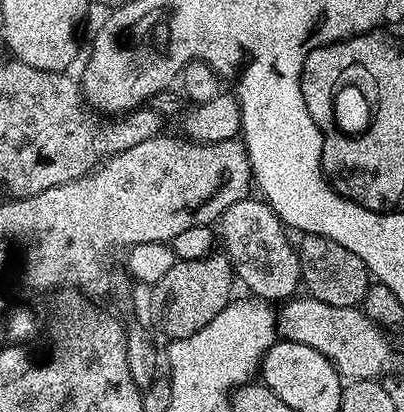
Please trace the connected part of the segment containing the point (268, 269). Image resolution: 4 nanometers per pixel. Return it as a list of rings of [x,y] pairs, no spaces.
[[[255,196],[232,203],[221,216],[219,236],[220,239],[222,236],[226,246],[226,255],[233,266],[239,269],[240,277],[242,274],[245,278],[251,278],[247,286],[251,292],[248,293],[258,299],[266,302],[286,301],[302,283],[299,254],[294,245],[291,246],[287,235],[288,231],[268,201]]]

